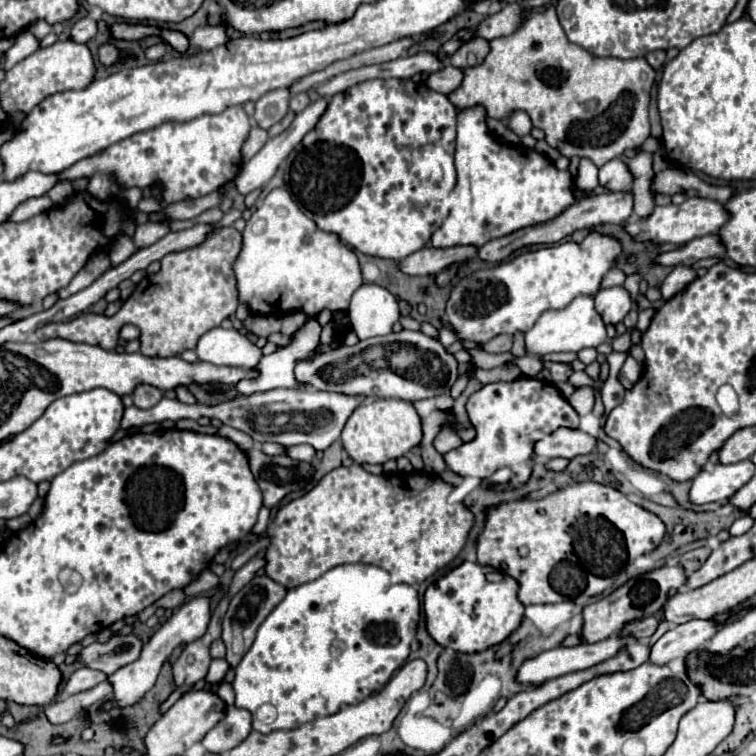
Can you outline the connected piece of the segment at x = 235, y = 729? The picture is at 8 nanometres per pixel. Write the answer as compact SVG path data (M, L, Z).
M223 683L217 689L217 695L227 703L227 715L205 735L201 743L209 753L221 755L247 739L251 733L251 713L233 705L233 687L229 683Z

